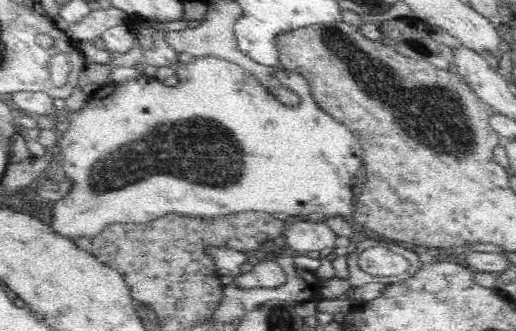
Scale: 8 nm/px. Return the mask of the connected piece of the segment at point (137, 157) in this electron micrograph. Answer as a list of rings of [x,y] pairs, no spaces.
[[[196,57],[192,63],[181,63],[178,76],[176,86],[165,86],[157,78],[149,77],[147,74],[124,82],[107,83],[91,95],[82,110],[66,113],[70,120],[70,126],[64,132],[63,139],[59,141],[64,161],[60,175],[73,180],[73,187],[65,197],[62,197],[63,199],[58,200],[52,207],[53,217],[51,217],[50,226],[55,233],[71,240],[81,237],[95,237],[107,225],[121,223],[147,224],[148,221],[157,220],[167,214],[179,214],[189,218],[215,218],[240,212],[269,211],[269,213],[275,213],[275,211],[281,211],[281,213],[289,213],[289,215],[308,216],[321,212],[325,216],[349,218],[349,215],[353,212],[353,205],[355,205],[351,181],[357,175],[357,171],[361,169],[363,151],[361,151],[359,141],[353,137],[353,133],[345,125],[341,125],[339,121],[335,121],[329,115],[325,115],[315,105],[316,101],[313,101],[308,83],[302,75],[294,71],[288,71],[284,67],[276,70],[276,78],[280,83],[298,95],[299,102],[296,105],[299,105],[299,107],[281,105],[247,68],[221,57]]]

